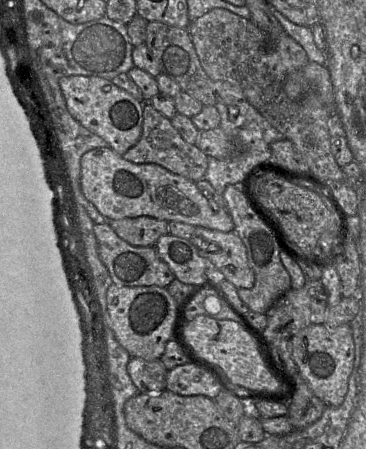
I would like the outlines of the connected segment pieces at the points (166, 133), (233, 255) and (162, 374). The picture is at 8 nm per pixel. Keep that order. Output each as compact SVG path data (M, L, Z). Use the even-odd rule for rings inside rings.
M144 102L143 105L142 133L138 142L122 156L133 163L158 164L170 172L194 182L204 179L209 163L209 157L195 144L185 142L173 127L171 120L158 112L150 102Z
M197 226L189 240L237 289L254 286L254 271L248 263L245 245L235 231L221 232Z
M131 357L127 364L128 374L141 393L159 393L166 389L167 369L160 359L146 361Z

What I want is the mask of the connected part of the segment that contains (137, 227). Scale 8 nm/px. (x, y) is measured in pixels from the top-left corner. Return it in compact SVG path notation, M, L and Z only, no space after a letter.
M149 216L113 219L110 226L121 239L133 246L155 246L162 235L169 233L167 221Z

